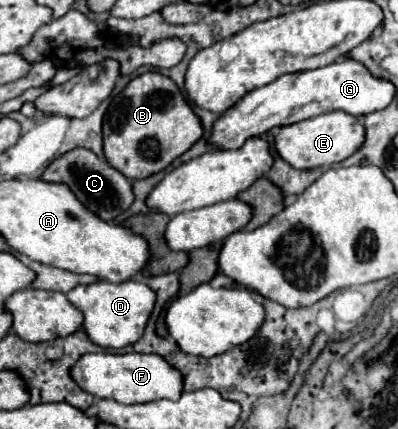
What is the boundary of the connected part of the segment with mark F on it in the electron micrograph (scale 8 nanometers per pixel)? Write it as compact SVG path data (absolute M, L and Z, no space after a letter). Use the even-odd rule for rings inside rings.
M88 353L82 355L70 369L70 377L78 383L78 387L94 397L114 399L118 403L148 403L158 399L172 399L180 397L180 373L172 369L160 355L144 355L144 353L126 353L126 355L112 355L112 353Z

